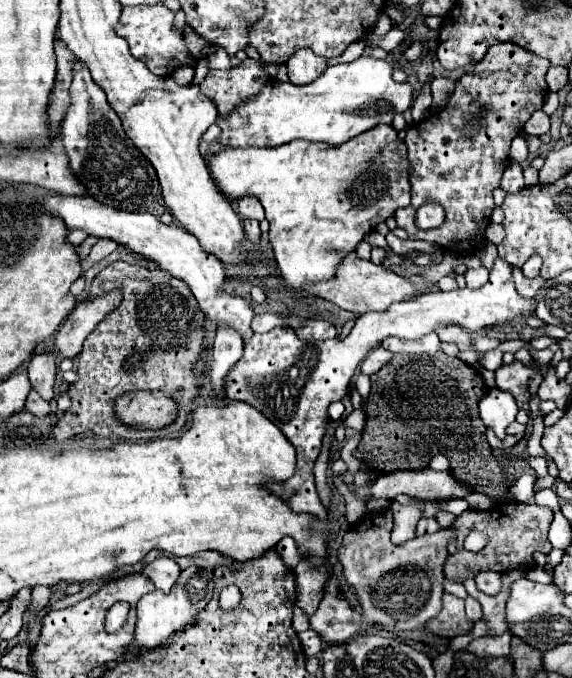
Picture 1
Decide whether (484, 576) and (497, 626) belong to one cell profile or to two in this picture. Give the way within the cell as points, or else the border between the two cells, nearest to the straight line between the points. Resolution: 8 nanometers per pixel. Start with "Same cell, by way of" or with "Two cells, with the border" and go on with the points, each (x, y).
Two cells, with the border (474, 579), (475, 583), (477, 584), (477, 587), (483, 593), (485, 593), (485, 595), (495, 596), (498, 595), (502, 589), (502, 574)

